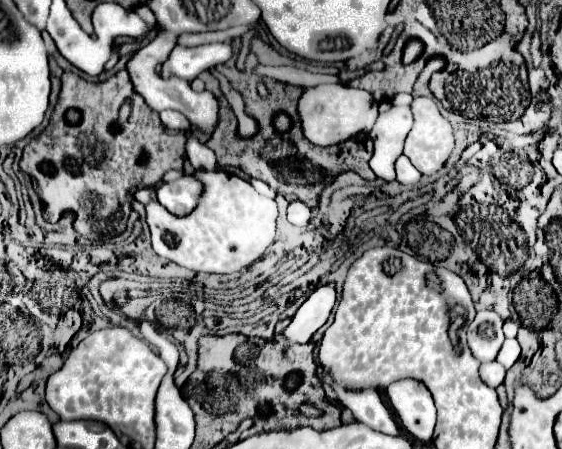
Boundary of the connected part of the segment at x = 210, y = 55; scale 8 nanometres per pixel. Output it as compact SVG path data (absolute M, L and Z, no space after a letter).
M208 43L198 47L176 45L164 65L164 75L194 81L202 71L226 63L230 55L232 49L228 47L228 43Z

